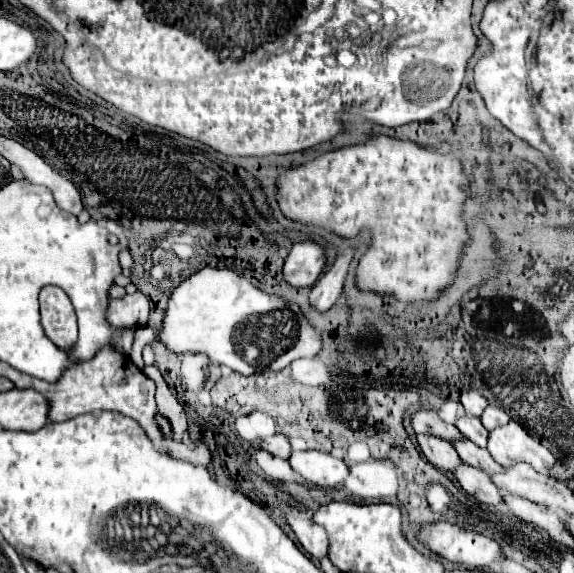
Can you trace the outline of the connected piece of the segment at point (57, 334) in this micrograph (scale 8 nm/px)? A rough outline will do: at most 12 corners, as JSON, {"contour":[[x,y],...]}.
{"contour":[[47,285],[39,293],[41,325],[71,353],[77,319],[69,297]]}

